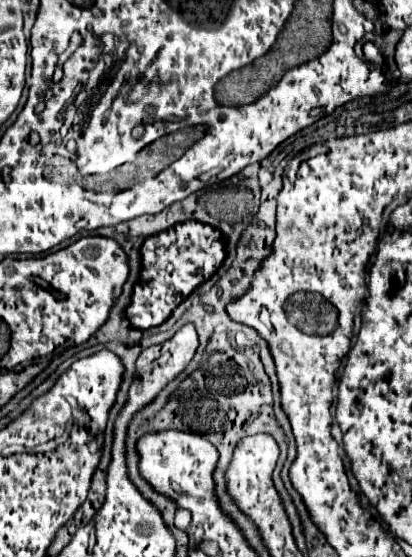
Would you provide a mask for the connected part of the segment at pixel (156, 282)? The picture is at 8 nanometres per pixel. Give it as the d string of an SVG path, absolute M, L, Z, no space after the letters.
M183 222L181 226L173 226L173 230L165 230L165 234L149 238L149 242L141 246L141 278L135 284L131 304L125 310L131 326L139 330L161 326L197 286L207 282L223 266L227 256L225 246L221 230L201 222Z

